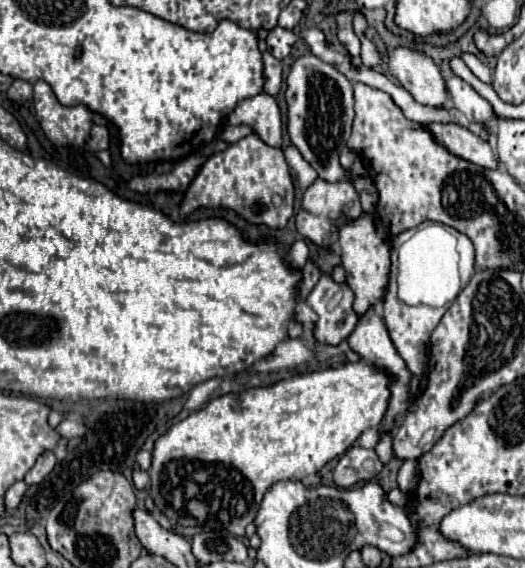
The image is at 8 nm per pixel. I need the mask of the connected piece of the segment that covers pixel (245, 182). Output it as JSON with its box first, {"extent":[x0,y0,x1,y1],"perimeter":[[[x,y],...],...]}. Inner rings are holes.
{"extent":[179,134,295,228],"perimeter":[[[257,134],[245,136],[239,142],[229,144],[223,152],[207,158],[199,168],[197,176],[189,184],[179,211],[185,218],[201,206],[207,208],[231,208],[239,212],[251,224],[267,224],[269,228],[285,228],[287,220],[293,216],[295,190],[289,174],[289,164],[281,148],[265,144]]]}

